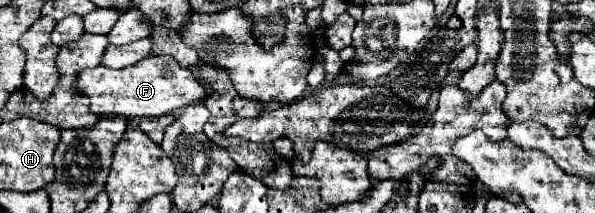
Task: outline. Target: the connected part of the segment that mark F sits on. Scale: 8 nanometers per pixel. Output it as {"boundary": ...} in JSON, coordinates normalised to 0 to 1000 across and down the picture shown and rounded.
{"boundary":[[[250,258],[234,296],[210,324],[160,315],[133,343],[133,427],[150,446],[153,512],[160,540],[203,540],[213,559],[224,549],[267,549],[284,540],[321,484],[338,484],[351,418],[334,380],[321,324],[301,315],[287,258]]]}

